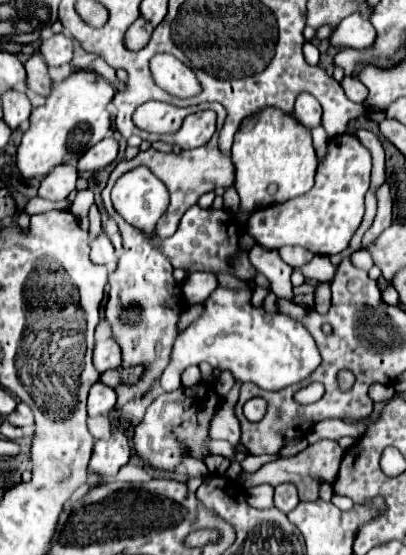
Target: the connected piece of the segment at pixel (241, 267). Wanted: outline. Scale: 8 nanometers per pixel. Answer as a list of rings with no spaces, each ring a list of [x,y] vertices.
[[[192,206],[180,220],[180,226],[174,236],[157,240],[155,230],[146,230],[145,236],[172,262],[174,268],[182,268],[188,274],[192,272],[212,272],[212,274],[232,274],[238,280],[254,280],[258,270],[250,264],[248,252],[238,246],[239,224],[236,217],[226,210],[200,208]]]

